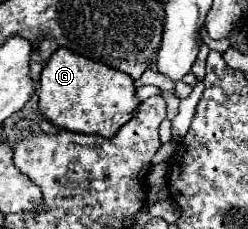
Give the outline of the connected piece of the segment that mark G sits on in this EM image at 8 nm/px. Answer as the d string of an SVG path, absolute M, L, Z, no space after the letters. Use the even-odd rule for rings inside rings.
M65 48L53 52L45 62L39 86L39 114L53 126L71 132L101 134L109 138L133 118L139 106L135 96L135 80L131 76Z

